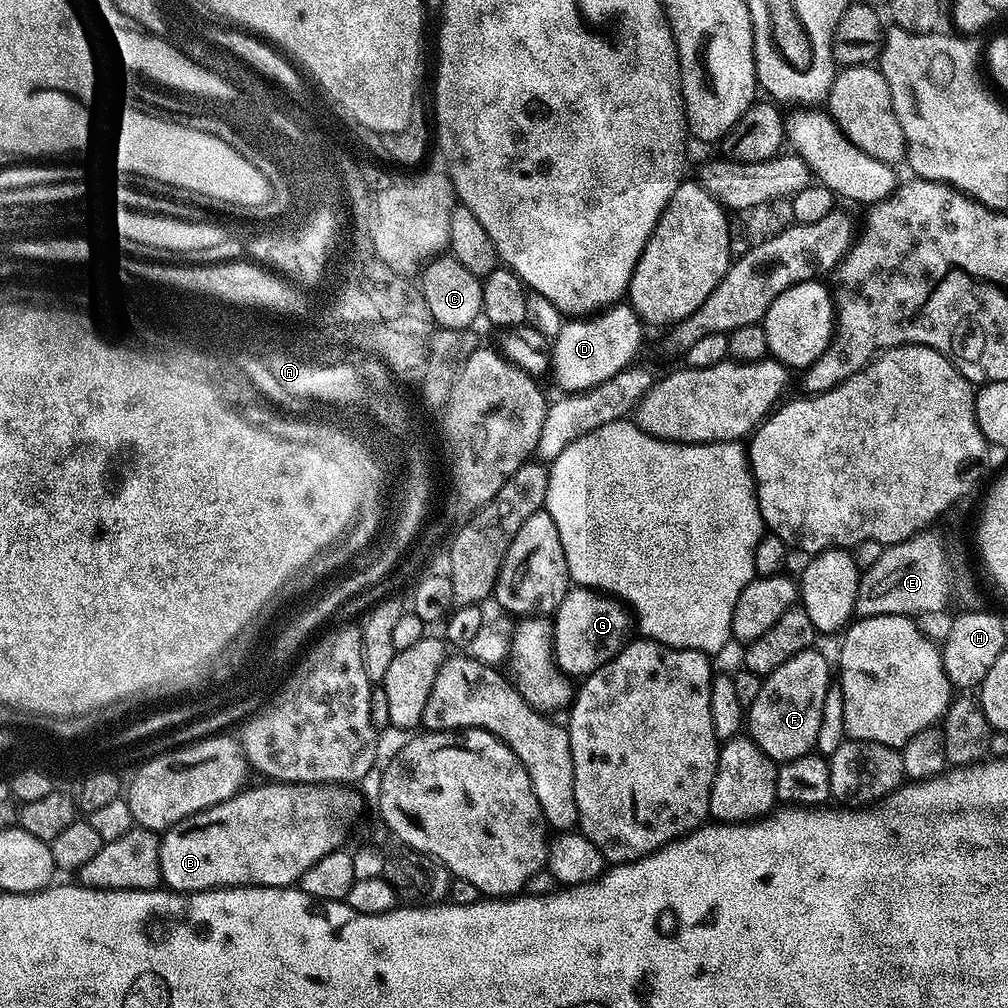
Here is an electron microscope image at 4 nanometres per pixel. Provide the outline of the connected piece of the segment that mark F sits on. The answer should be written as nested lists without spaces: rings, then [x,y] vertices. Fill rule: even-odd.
[[[815,647],[794,654],[782,662],[778,670],[763,677],[758,698],[747,705],[746,732],[770,759],[777,762],[802,758],[813,751],[818,738],[818,725],[822,723],[822,706],[826,706],[826,690],[834,683],[834,668]]]

